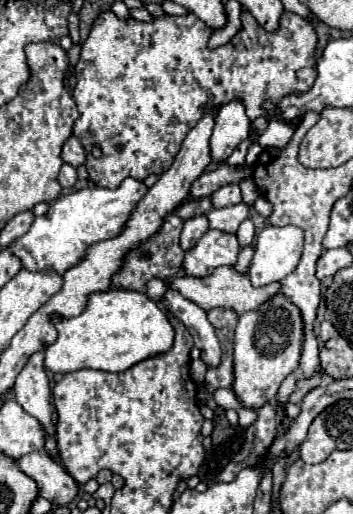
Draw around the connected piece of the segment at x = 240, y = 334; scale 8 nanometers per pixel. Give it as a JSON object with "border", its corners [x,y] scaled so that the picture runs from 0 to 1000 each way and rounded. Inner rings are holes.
{"border":[[[788,566],[782,578],[748,586],[725,605],[703,605],[680,617],[663,652],[663,765],[686,776],[691,792],[737,792],[737,784],[776,784],[793,745],[844,714],[850,683],[861,667],[861,632],[850,601]]]}

